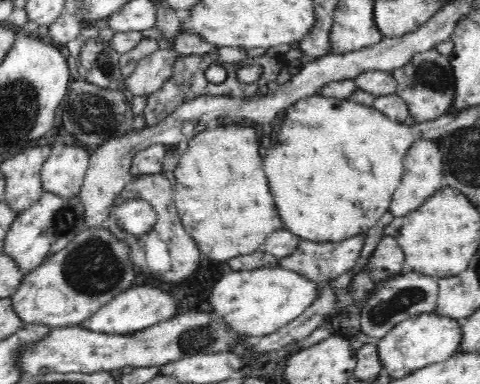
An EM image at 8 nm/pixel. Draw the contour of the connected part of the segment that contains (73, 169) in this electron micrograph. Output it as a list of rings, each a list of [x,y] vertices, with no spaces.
[[[55,144],[41,169],[43,190],[45,192],[52,191],[53,194],[64,199],[77,197],[80,193],[89,161],[90,154],[84,146],[79,144],[77,146],[59,146],[59,144]]]

